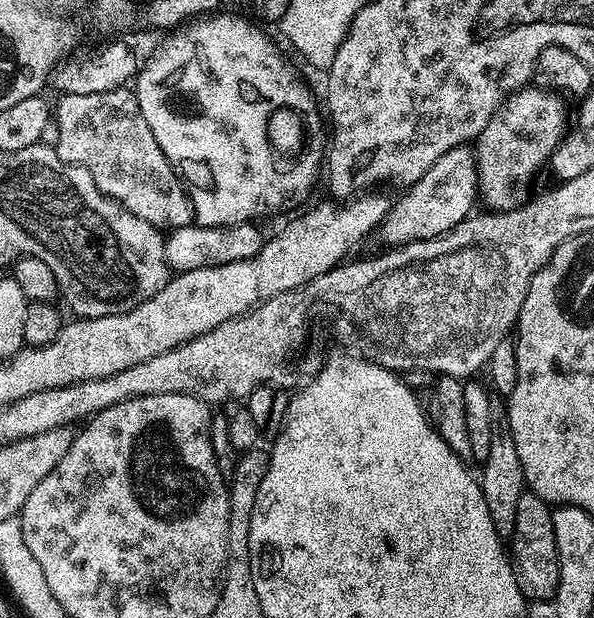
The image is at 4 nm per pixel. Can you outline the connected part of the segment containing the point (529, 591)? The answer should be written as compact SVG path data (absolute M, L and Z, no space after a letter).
M526 492L518 500L514 532L510 539L510 561L514 576L518 580L518 588L524 593L525 599L534 602L555 599L560 575L558 544L554 540L552 510L549 503L542 501L537 494Z

